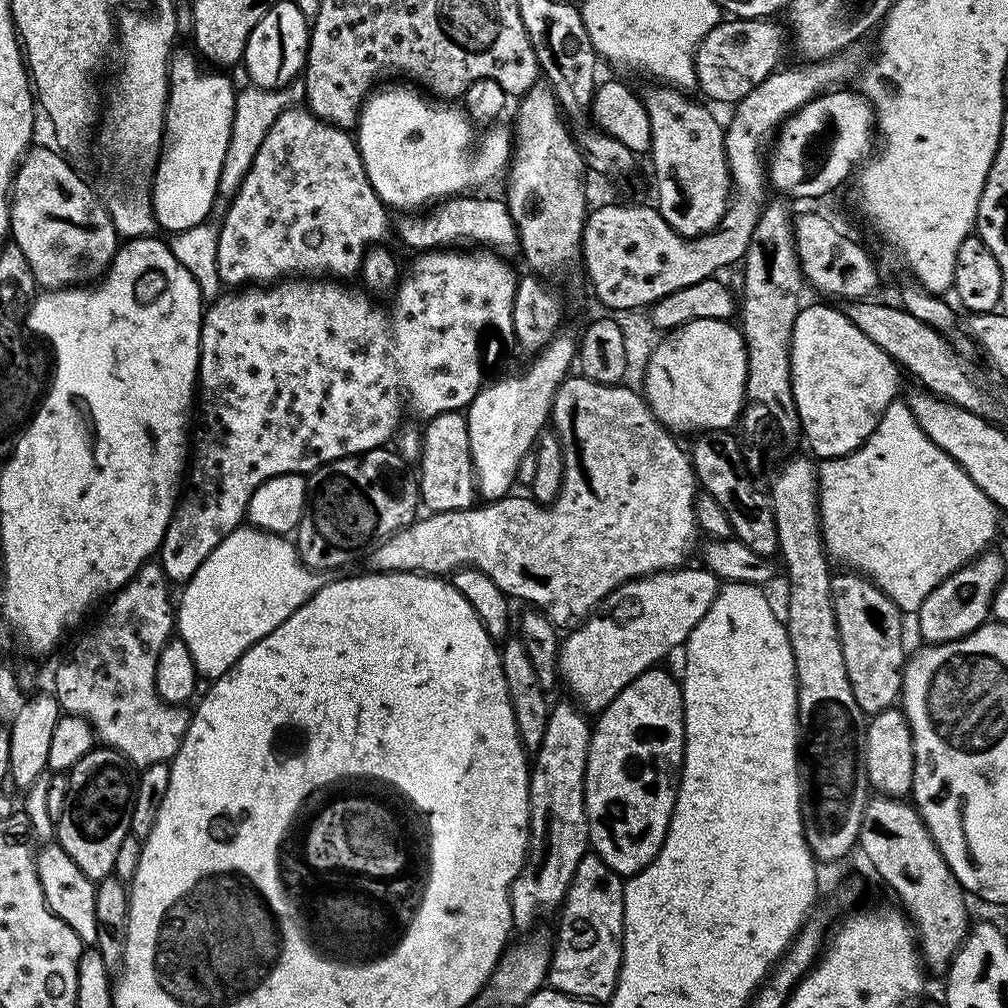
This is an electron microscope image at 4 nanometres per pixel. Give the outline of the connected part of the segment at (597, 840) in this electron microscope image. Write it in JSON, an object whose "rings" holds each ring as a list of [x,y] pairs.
{"rings":[[[653,666],[648,669],[647,672],[643,672],[642,674],[638,674],[638,678],[634,678],[634,682],[630,682],[626,687],[624,687],[621,692],[616,695],[615,698],[610,701],[610,703],[604,708],[604,711],[599,713],[595,717],[596,720],[596,728],[591,729],[590,735],[588,737],[588,761],[586,762],[586,774],[584,775],[584,805],[586,806],[586,814],[588,815],[588,839],[590,841],[591,847],[594,849],[595,855],[600,856],[605,860],[610,867],[612,867],[618,875],[622,878],[627,878],[633,876],[635,872],[640,872],[644,867],[646,867],[650,861],[658,854],[658,850],[662,846],[662,842],[666,838],[666,830],[670,826],[670,818],[672,817],[672,811],[674,810],[674,806],[676,805],[676,787],[680,784],[680,778],[684,770],[684,689],[682,687],[681,681],[679,679],[676,680],[671,676],[668,672],[663,672],[663,667]]]}

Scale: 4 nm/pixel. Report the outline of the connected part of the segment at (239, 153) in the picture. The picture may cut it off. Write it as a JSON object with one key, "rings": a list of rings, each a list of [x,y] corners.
{"rings":[[[295,80],[284,87],[265,90],[252,84],[248,88],[240,88],[236,93],[235,118],[232,123],[232,139],[228,143],[226,158],[223,159],[222,172],[219,175],[219,190],[217,201],[222,204],[231,203],[237,194],[245,174],[253,164],[254,154],[258,152],[270,127],[288,108],[299,107],[305,101],[305,86],[303,81]]]}

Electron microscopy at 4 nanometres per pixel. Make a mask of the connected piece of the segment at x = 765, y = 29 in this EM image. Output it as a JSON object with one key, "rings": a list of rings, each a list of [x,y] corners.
{"rings":[[[772,18],[721,19],[720,24],[714,26],[714,30],[710,30],[710,34],[706,34],[706,38],[702,38],[702,42],[696,48],[696,82],[699,91],[704,91],[710,99],[717,100],[720,104],[734,106],[739,100],[746,98],[746,94],[750,94],[750,90],[754,90],[754,86],[758,86],[770,73],[777,71],[781,61],[779,62],[780,32],[776,29],[776,22]]]}

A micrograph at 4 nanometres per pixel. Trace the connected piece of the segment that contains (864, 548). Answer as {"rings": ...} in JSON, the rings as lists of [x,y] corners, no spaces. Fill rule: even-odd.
{"rings":[[[902,400],[892,401],[890,406],[886,408],[878,426],[875,427],[873,434],[862,447],[849,455],[840,456],[838,459],[821,461],[817,467],[817,480],[819,482],[820,530],[823,534],[825,552],[835,563],[838,561],[842,563],[840,565],[843,567],[857,571],[869,578],[899,606],[901,613],[904,614],[917,613],[925,596],[930,594],[930,590],[942,583],[949,573],[956,572],[969,560],[975,559],[985,551],[991,545],[989,542],[996,534],[998,518],[1000,518],[996,505],[945,451],[930,441],[929,436],[917,426],[916,417],[909,410],[907,403]]]}

